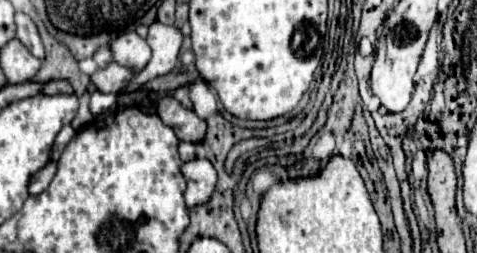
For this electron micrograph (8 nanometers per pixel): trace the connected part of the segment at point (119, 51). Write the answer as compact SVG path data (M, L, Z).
M133 30L117 34L111 40L109 48L111 48L115 62L119 62L123 66L131 66L135 72L143 70L151 58L151 50L149 50L147 42Z

